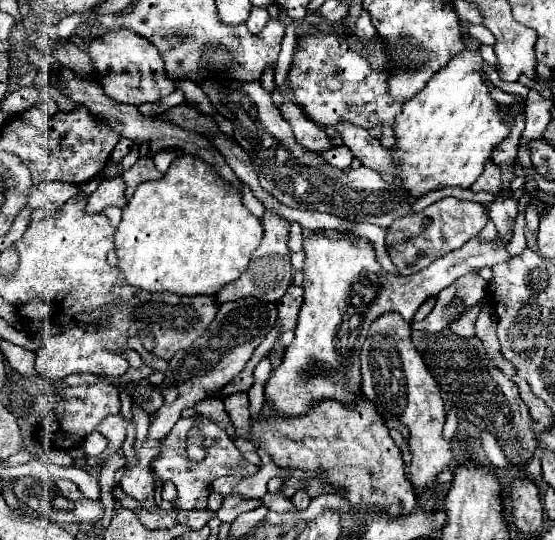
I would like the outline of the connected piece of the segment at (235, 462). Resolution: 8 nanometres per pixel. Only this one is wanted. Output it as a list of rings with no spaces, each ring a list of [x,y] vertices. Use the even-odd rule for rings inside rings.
[[[194,416],[194,418],[180,418],[176,426],[168,432],[160,446],[160,454],[152,460],[152,470],[162,480],[170,480],[178,488],[178,508],[182,510],[204,510],[206,498],[208,498],[208,486],[220,476],[254,476],[258,472],[258,466],[250,464],[240,456],[240,450],[234,446],[232,438],[226,434],[224,428],[220,428],[216,422],[212,422],[206,416]],[[192,426],[198,426],[204,432],[204,446],[206,446],[206,458],[202,462],[190,462],[186,456],[186,434]]]

